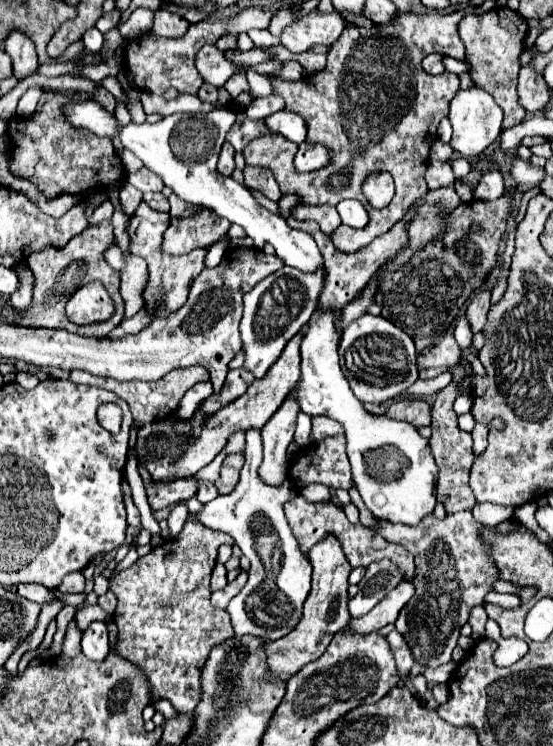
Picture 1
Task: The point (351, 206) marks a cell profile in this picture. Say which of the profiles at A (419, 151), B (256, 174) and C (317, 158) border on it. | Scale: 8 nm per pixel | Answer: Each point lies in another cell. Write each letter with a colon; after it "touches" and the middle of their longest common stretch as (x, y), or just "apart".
A: touches (361, 203)
B: apart
C: apart

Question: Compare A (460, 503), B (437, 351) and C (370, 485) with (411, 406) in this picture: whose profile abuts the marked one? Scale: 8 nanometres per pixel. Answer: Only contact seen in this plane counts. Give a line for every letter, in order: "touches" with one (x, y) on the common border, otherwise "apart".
A: touches (430, 413)
B: apart
C: touches (402, 420)

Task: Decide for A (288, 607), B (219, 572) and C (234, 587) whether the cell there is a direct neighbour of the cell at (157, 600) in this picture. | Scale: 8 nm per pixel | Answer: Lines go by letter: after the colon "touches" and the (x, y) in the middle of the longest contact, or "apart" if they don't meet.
A: touches (211, 528)
B: touches (210, 578)
C: touches (215, 605)

